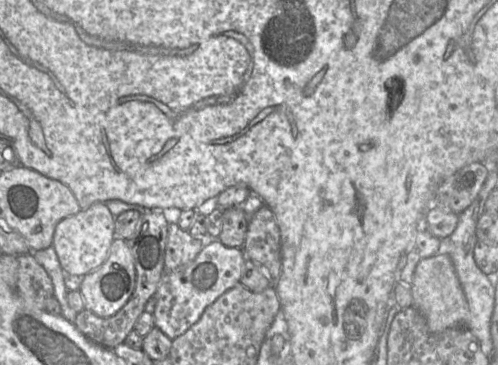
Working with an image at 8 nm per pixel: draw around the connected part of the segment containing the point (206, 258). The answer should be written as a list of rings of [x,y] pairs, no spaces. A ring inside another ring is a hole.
[[[217,240],[205,245],[193,261],[165,271],[154,295],[155,327],[171,340],[184,334],[209,305],[240,282],[245,260],[243,247],[227,247]]]

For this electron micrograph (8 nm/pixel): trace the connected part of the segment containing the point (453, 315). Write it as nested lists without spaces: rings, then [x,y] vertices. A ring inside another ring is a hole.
[[[438,253],[422,259],[413,274],[411,291],[413,306],[426,318],[430,331],[438,333],[448,328],[465,327],[470,315],[468,302],[448,254]]]

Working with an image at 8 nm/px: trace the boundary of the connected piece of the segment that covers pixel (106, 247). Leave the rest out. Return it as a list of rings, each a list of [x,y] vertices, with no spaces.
[[[96,202],[57,224],[53,247],[65,273],[84,277],[104,264],[114,239],[115,217],[105,203]]]

